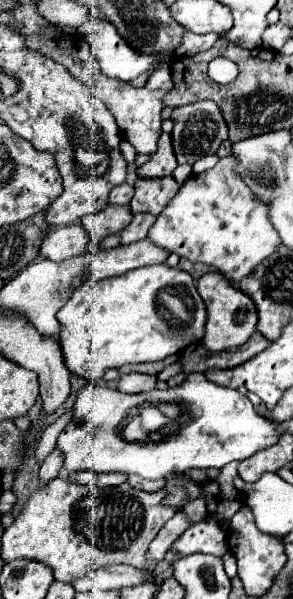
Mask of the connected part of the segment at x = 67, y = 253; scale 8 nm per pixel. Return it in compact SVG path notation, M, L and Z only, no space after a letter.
M80 224L62 226L62 228L50 230L44 236L44 240L40 244L40 256L46 260L58 262L58 260L66 260L66 258L84 254L88 244L90 244L90 240Z

